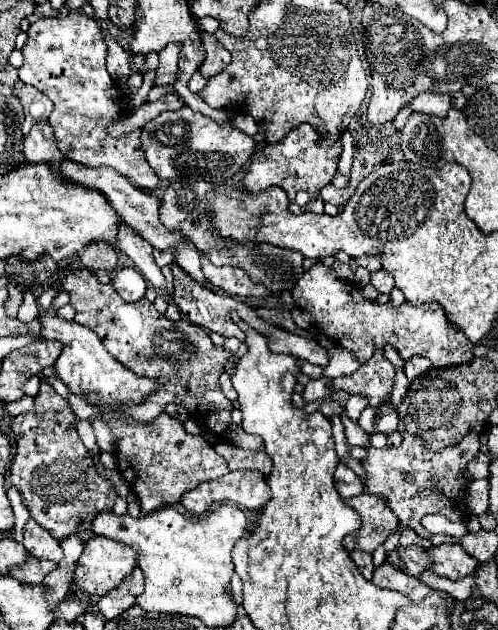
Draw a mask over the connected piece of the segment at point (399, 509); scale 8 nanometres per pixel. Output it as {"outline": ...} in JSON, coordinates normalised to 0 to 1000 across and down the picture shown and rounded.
{"outline":[[[821,684],[809,687],[809,703],[801,710],[769,710],[753,713],[745,706],[733,710],[737,725],[725,732],[733,744],[729,770],[733,779],[745,786],[773,789],[785,811],[801,821],[801,827],[813,837],[825,837],[837,849],[865,856],[869,865],[886,862],[922,862],[902,849],[865,849],[849,840],[845,824],[861,814],[894,817],[902,827],[938,827],[938,770],[922,770],[922,763],[910,760],[902,748],[902,738],[886,738],[886,722],[853,713],[849,697],[841,690],[829,690]]]}

